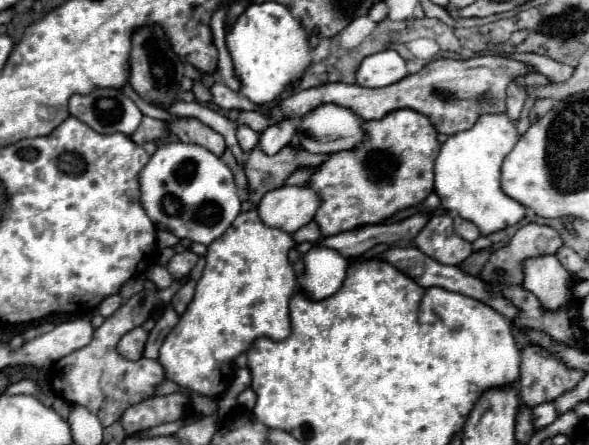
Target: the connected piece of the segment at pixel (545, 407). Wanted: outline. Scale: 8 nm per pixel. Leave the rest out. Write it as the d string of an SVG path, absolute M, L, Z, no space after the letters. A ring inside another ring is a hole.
M546 401L546 403L534 407L534 425L536 425L536 429L542 429L542 427L554 423L556 417L558 417L558 409L556 409L554 401Z

